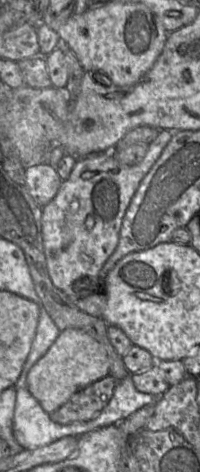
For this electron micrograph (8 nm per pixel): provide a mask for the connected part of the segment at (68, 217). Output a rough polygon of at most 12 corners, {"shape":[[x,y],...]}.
{"shape":[[171,140],[135,166],[77,159],[42,208],[48,274],[73,303],[97,278],[126,210]]}

